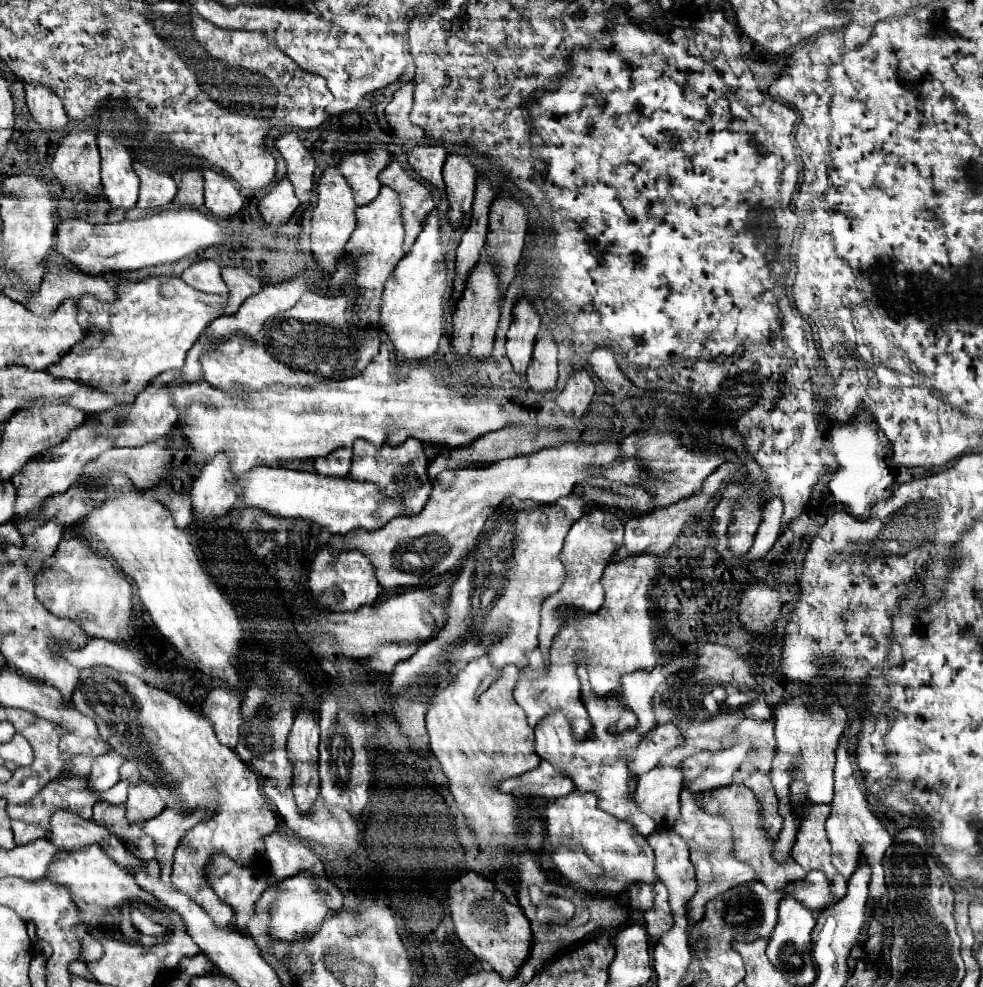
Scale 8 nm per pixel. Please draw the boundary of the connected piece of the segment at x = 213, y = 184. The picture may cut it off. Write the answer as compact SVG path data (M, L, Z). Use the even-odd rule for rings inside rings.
M203 170L205 176L205 208L215 218L233 218L243 208L243 198L233 180L217 170Z

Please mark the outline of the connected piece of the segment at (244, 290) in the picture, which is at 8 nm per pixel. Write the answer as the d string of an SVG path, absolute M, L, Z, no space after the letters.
M223 268L221 276L229 288L229 302L223 310L225 316L233 316L237 312L237 308L253 294L257 294L261 290L261 282L257 278L253 278L251 274L247 274L241 268Z

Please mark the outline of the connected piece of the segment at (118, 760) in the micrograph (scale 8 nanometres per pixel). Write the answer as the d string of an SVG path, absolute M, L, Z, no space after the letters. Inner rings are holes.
M115 750L95 758L93 768L87 776L87 782L89 782L87 786L91 790L109 790L111 786L115 786L119 782L119 768L123 762L125 758Z

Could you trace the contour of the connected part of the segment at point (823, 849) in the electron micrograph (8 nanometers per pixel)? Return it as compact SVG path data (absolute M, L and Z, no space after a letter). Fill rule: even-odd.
M829 806L803 808L797 842L793 846L793 860L807 870L821 870L831 884L833 900L839 902L847 892L847 882L839 872L835 872L831 864L831 846L825 834L827 818L829 818Z

